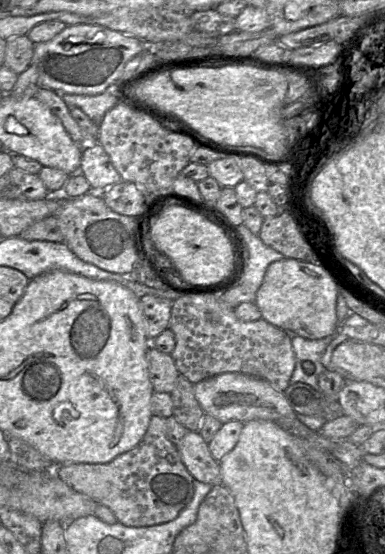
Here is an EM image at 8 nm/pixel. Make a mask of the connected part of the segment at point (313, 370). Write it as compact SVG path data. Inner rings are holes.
M292 335L291 344L295 353L295 368L290 384L305 383L320 390L318 377L326 370L322 364L322 355L333 340L334 335L318 340Z

